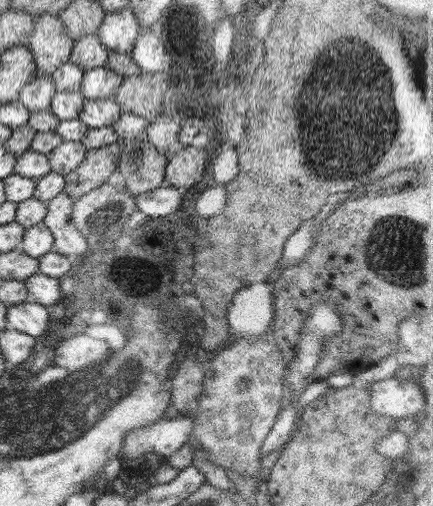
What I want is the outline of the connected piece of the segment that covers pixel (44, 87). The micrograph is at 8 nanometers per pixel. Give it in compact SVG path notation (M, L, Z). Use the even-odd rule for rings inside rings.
M37 74L28 81L19 92L20 100L29 108L29 112L50 110L55 93L52 75Z

